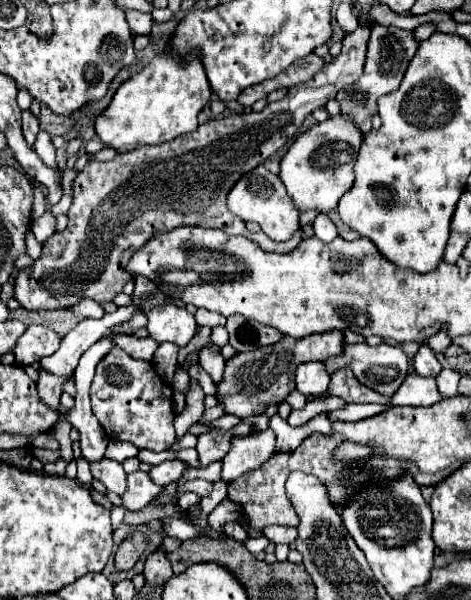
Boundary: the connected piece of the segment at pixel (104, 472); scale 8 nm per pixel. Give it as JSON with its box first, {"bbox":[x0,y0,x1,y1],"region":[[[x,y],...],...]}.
{"bbox":[90,458,126,496],"region":[[[104,458],[100,460],[100,464],[90,464],[90,470],[92,470],[92,476],[106,486],[108,492],[116,492],[118,496],[126,492],[126,472],[122,464]]]}

